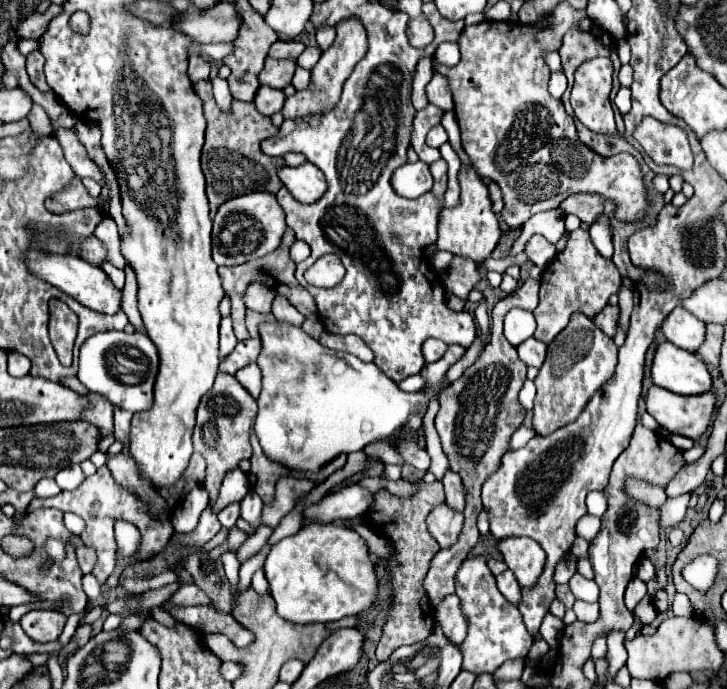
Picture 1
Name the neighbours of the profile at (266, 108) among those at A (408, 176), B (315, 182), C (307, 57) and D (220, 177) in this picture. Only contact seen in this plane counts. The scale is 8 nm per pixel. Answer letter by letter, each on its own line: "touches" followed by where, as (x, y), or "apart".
A: apart
B: apart
C: apart
D: touches (259, 111)

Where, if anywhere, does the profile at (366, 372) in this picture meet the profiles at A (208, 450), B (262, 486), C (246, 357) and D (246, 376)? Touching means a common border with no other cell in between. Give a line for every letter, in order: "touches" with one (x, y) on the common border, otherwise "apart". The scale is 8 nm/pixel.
A: touches (256, 414)
B: touches (264, 452)
C: touches (261, 348)
D: touches (261, 378)

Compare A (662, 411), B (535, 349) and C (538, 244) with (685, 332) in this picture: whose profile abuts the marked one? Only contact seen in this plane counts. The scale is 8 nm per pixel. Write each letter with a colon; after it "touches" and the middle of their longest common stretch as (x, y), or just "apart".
A: apart
B: apart
C: apart

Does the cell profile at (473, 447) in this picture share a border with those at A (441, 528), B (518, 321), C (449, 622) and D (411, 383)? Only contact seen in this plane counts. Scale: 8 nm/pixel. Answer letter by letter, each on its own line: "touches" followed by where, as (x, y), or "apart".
A: touches (458, 536)
B: touches (503, 323)
C: touches (445, 598)
D: apart

